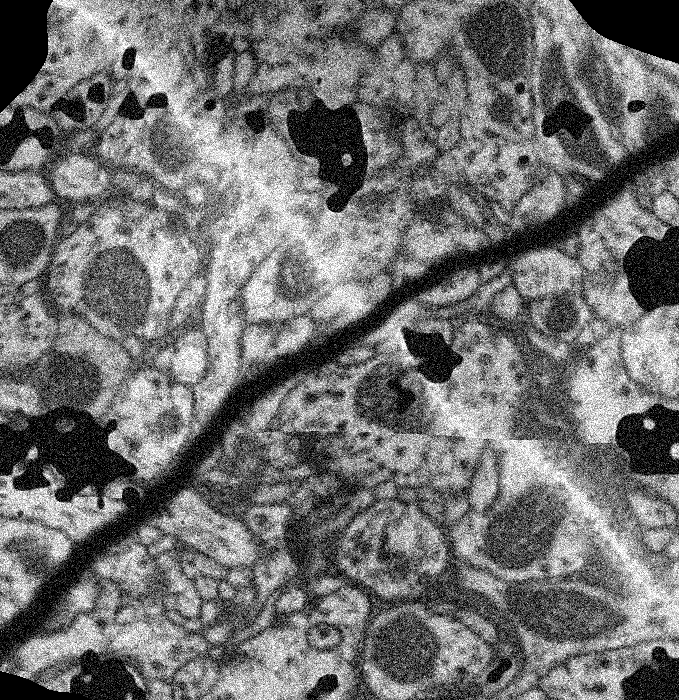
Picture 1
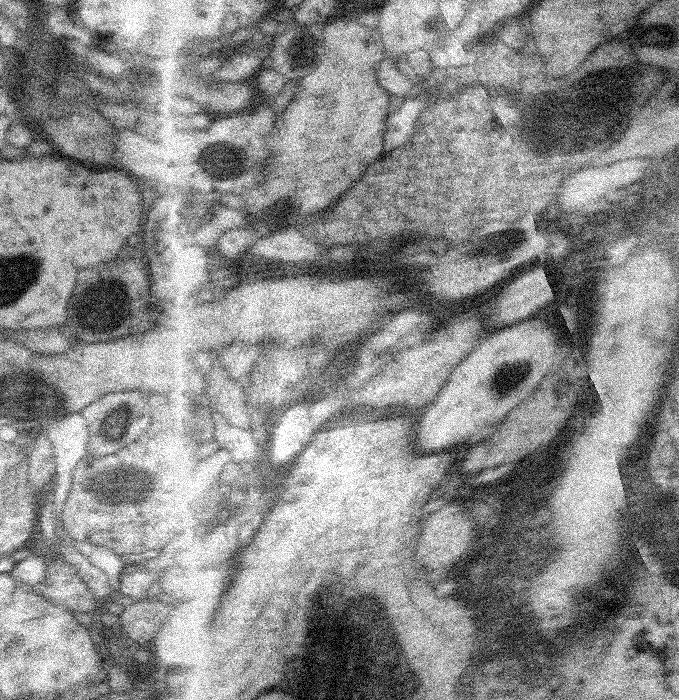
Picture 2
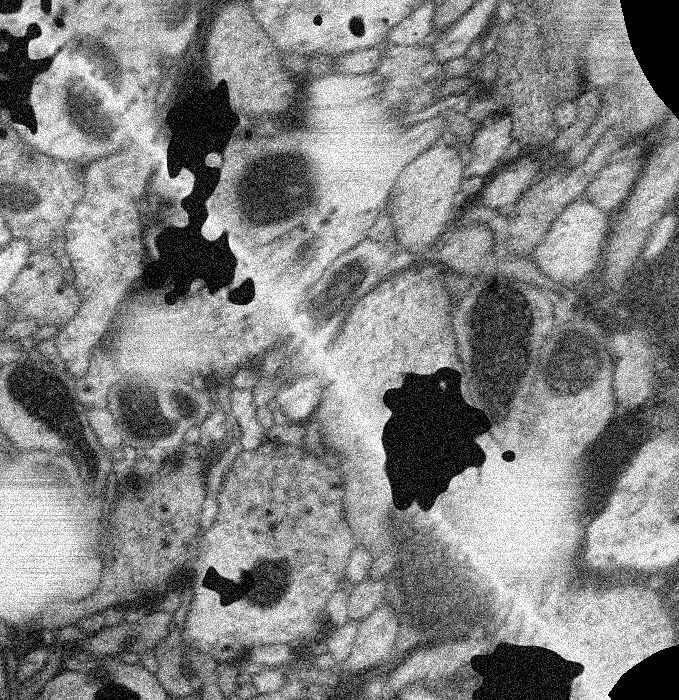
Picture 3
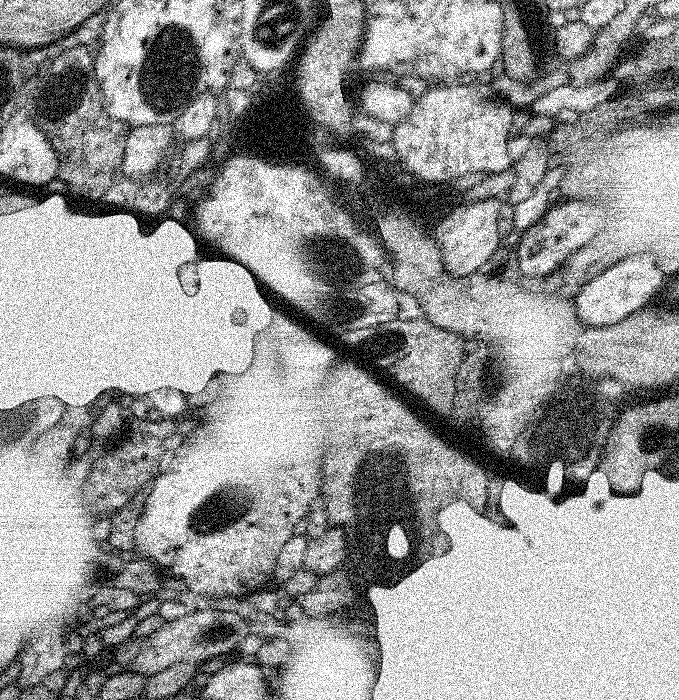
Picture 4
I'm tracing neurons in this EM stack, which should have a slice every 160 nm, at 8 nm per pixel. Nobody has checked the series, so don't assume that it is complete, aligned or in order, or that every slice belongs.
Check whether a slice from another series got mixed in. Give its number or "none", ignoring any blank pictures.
1

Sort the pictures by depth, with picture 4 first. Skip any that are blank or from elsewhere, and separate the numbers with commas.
4, 3, 2

